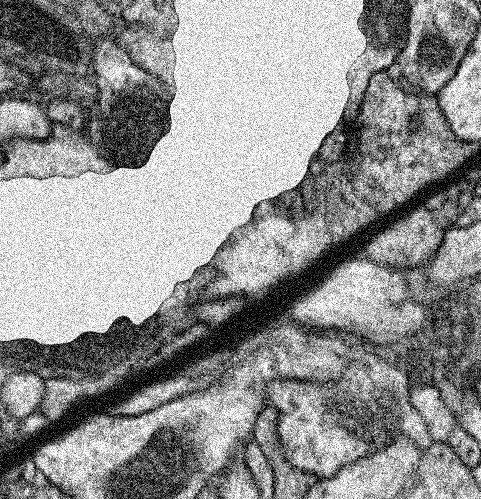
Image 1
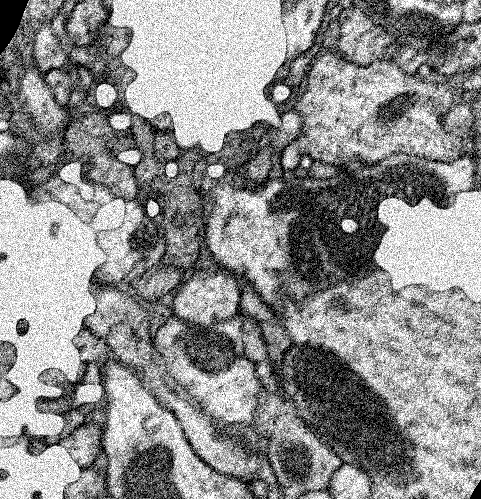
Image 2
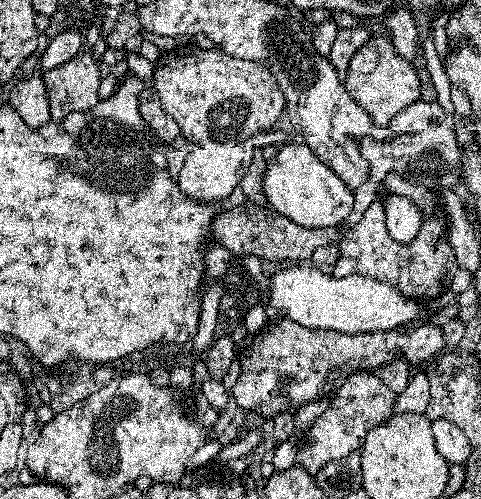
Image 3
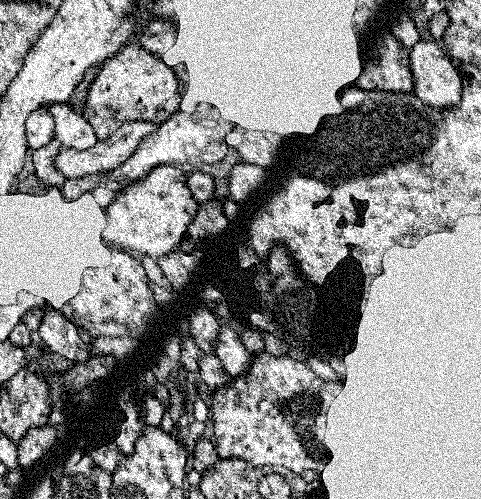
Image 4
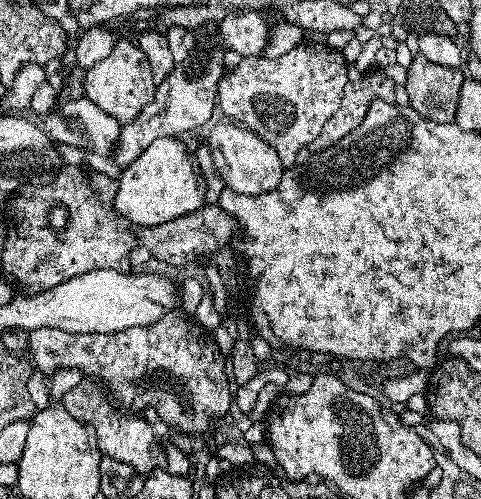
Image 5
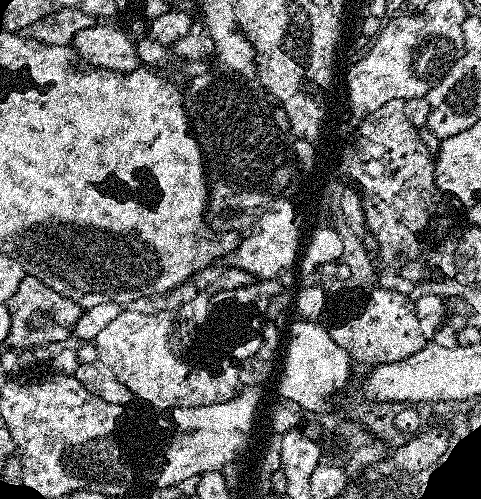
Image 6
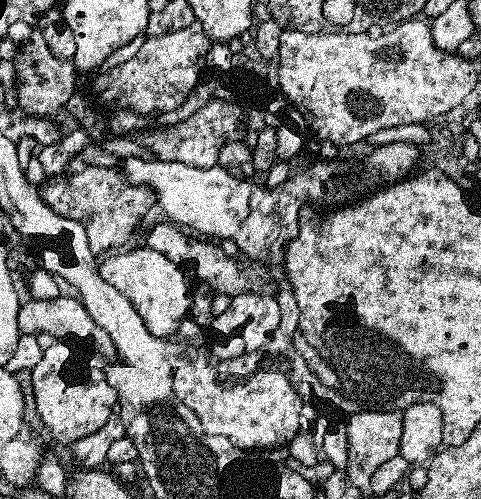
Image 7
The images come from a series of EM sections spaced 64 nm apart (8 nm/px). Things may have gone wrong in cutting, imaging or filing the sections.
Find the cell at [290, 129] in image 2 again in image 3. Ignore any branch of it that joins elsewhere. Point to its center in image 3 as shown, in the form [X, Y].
[213, 390]

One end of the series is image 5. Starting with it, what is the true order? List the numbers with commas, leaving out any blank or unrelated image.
5, 3, 7, 4, 6, 1, 2

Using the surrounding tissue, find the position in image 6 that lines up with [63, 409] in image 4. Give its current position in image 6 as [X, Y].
[447, 227]

